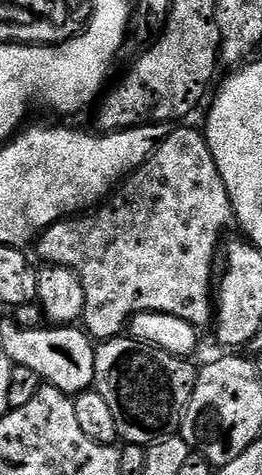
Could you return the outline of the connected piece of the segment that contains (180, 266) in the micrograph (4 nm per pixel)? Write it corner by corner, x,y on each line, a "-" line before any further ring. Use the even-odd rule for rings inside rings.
186,125
177,126
180,127
177,131
176,128
169,130
166,141
162,141
162,145
158,145
158,149
153,155
120,184
115,194
103,206
91,213
81,213
75,217
59,219
54,225
47,227
34,244
34,250
44,258
45,264
69,267
74,273
78,273
78,277
82,281
82,289
86,293
82,327
93,340
115,339
127,328
135,315
150,313
151,311
182,317
182,321
190,321
190,325
194,325
197,329
204,329
207,323
209,326
213,322
214,275
212,279
212,266
216,263
216,250
220,247
220,238
223,237
224,230
230,225
233,226
234,223
232,202
230,201
230,193
226,193
226,181
222,181
222,177
218,173
218,165
212,156
212,150
208,148
207,134
203,130
195,131
192,127
182,126

